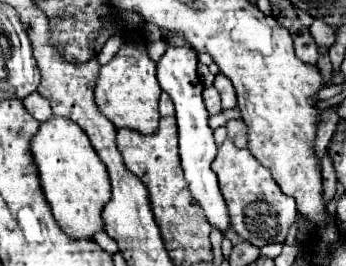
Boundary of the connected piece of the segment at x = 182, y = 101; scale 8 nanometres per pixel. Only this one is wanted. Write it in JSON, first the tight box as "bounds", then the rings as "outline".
{"bounds":[158,44,230,232],"outline":[[[186,44],[182,48],[168,46],[166,54],[158,62],[158,82],[164,92],[170,94],[174,106],[176,106],[176,120],[178,120],[178,136],[180,136],[180,158],[182,158],[182,168],[184,168],[184,178],[190,186],[190,192],[194,200],[202,206],[206,220],[210,222],[212,228],[220,232],[230,230],[230,216],[228,208],[224,204],[222,192],[218,188],[216,174],[210,170],[212,160],[216,158],[216,144],[212,136],[212,128],[208,126],[208,110],[202,100],[202,80],[198,78],[196,72],[196,52]]]}

